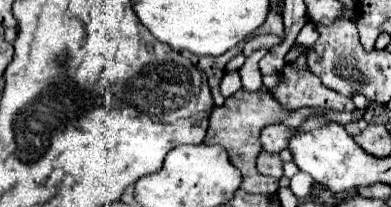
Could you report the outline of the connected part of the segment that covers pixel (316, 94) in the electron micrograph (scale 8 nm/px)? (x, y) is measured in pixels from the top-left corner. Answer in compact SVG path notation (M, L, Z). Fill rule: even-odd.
M284 68L282 82L274 88L276 100L284 108L302 108L302 106L322 106L330 110L354 110L354 104L348 96L340 96L330 88L324 88L318 76L296 74L292 68Z

